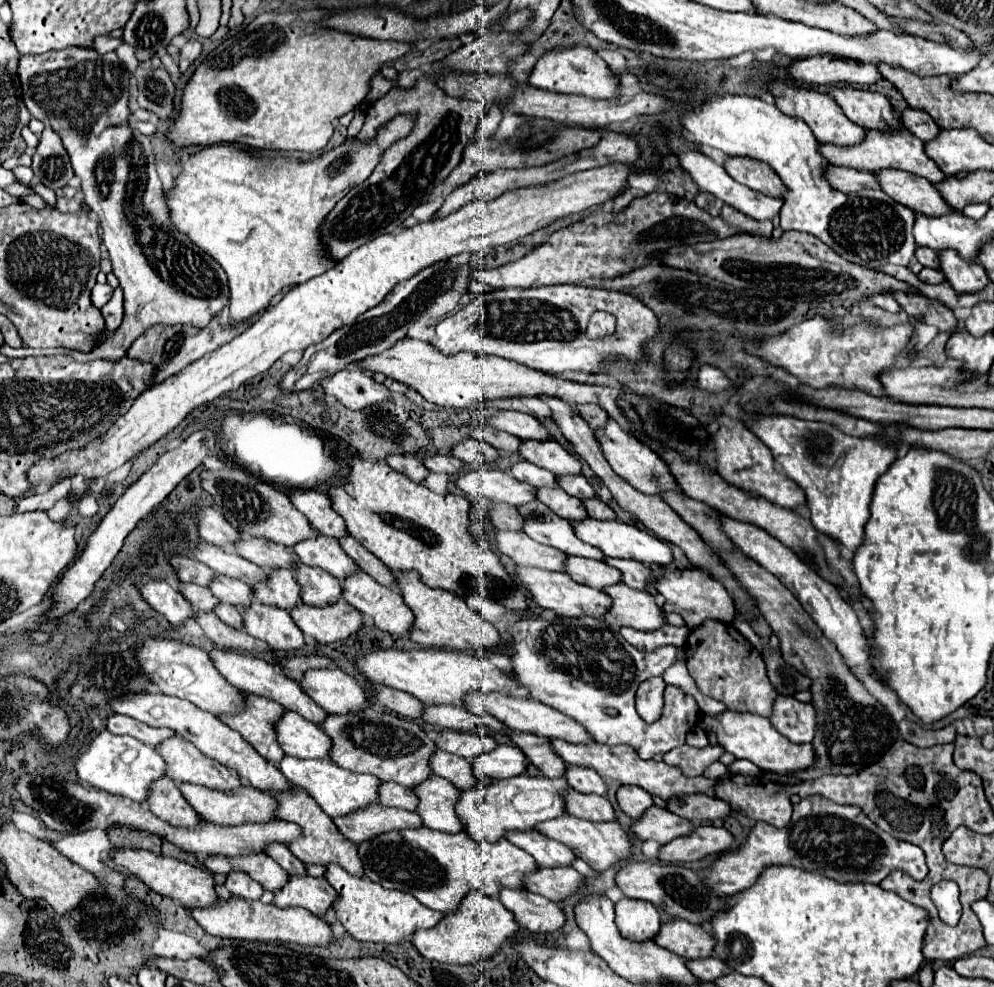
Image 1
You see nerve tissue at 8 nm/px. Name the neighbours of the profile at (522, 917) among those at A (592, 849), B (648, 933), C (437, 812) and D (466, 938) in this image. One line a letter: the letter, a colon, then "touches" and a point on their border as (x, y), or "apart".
A: apart
B: apart
C: apart
D: touches (509, 911)

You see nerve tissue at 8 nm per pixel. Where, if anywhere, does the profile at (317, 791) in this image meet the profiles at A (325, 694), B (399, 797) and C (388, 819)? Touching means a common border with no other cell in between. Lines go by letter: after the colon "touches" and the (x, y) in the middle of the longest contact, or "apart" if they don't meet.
A: apart
B: touches (378, 793)
C: touches (356, 810)

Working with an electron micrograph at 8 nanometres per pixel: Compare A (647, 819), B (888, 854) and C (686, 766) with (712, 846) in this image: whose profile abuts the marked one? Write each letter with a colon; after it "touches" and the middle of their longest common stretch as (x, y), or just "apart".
A: touches (680, 835)
B: touches (725, 851)
C: apart

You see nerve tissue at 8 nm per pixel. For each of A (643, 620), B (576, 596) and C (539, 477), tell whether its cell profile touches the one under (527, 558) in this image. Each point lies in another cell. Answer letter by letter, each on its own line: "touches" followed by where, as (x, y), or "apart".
A: apart
B: touches (539, 567)
C: apart

